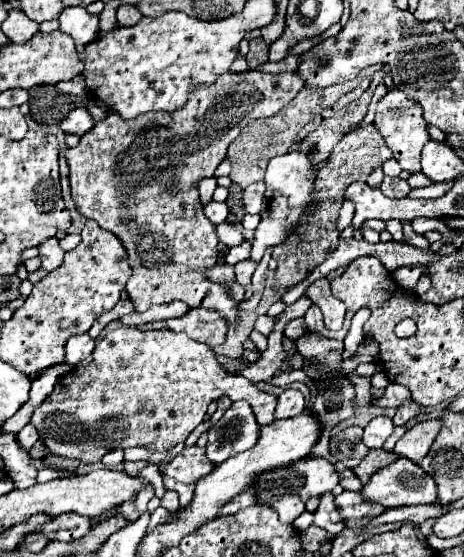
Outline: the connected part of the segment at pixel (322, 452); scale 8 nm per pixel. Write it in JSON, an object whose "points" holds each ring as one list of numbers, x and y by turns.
{"points":[[306,332,302,338,296,340,296,350,298,350,298,354,304,356,304,366,302,366,302,370,306,372,306,376,308,376,310,380,316,382,318,396,316,396,316,400,314,400,312,410,314,410,314,414,320,418,320,422,324,424,322,438,320,438,320,442,314,446,314,450,312,450,310,456,320,456,320,458,332,460,332,462,336,464,338,474,340,474,340,486,342,486,344,490,356,490,356,492,358,492,358,490,362,490,364,484,358,480,358,476,356,476,350,468,346,468,346,466,342,466,340,462,336,462,336,458,330,454,330,430,334,428,334,424,346,420,346,416,352,416,352,412,354,412,354,408,356,408,356,402,354,402,354,400,356,400,354,384,352,384,352,382,348,380,348,376,340,370,340,368,342,368,342,362,344,362,344,358,342,358,344,342,340,342,340,340,330,340,330,338,326,338,326,336,316,334,316,332]]}

